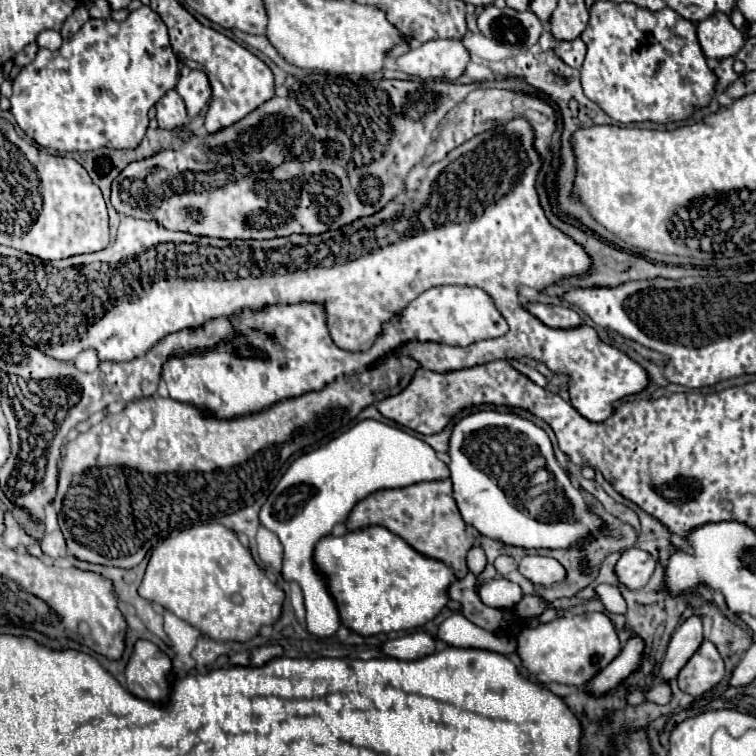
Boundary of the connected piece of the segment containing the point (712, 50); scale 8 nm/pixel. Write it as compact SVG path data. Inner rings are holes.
M715 12L713 16L709 16L707 20L699 22L697 24L697 38L699 38L699 44L701 44L701 50L705 54L705 58L729 58L729 56L735 56L741 46L745 44L745 38L743 38L743 32L737 30L731 22L729 22L729 16L723 14L723 12Z

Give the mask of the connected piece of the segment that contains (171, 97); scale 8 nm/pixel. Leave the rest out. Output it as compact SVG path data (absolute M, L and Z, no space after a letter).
M169 90L159 102L157 102L157 122L159 128L165 130L175 130L175 128L185 128L189 124L189 116L185 112L183 98L175 92Z

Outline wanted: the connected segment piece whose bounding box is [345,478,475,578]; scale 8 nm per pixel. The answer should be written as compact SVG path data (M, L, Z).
M431 480L431 482L417 482L405 488L395 490L379 490L369 494L365 500L357 502L347 518L349 530L361 530L367 526L385 526L393 534L401 536L407 544L411 544L417 552L441 560L455 570L457 578L465 578L465 554L473 546L475 536L473 528L463 522L455 500L451 496L451 480Z

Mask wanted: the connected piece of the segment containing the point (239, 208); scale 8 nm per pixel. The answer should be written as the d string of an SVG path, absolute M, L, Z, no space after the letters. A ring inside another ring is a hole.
M313 72L309 76L303 76L301 80L297 80L291 88L289 94L285 98L271 98L269 102L265 102L263 106L259 106L257 110L253 110L251 114L247 114L243 120L239 120L237 124L219 130L217 134L211 136L193 136L187 142L183 142L181 150L165 150L155 154L153 158L141 160L141 162L131 162L121 174L119 178L115 178L113 182L113 190L111 190L111 204L113 208L123 214L123 216L131 216L131 218L141 218L141 220L155 220L159 222L163 228L167 230L179 230L179 232L189 232L195 236L209 236L209 238L225 238L225 240L269 240L269 238L279 238L279 236L291 236L291 234L323 234L327 230L337 230L343 228L363 216L371 216L377 214L379 210L383 210L383 206L387 206L393 198L397 198L397 194L401 194L403 190L403 182L409 174L409 170L413 170L415 164L419 164L425 156L427 146L433 142L433 130L439 126L439 122L447 116L449 112L449 100L453 104L461 104L465 100L465 96L475 90L475 88L491 88L497 82L481 82L481 84L457 84L457 82L447 82L447 80L367 80L367 78L359 78L357 82L351 80L349 76L331 76L325 72ZM247 136L251 142L249 152L245 152L241 138ZM333 140L337 144L337 154L329 156L325 152L325 142Z

